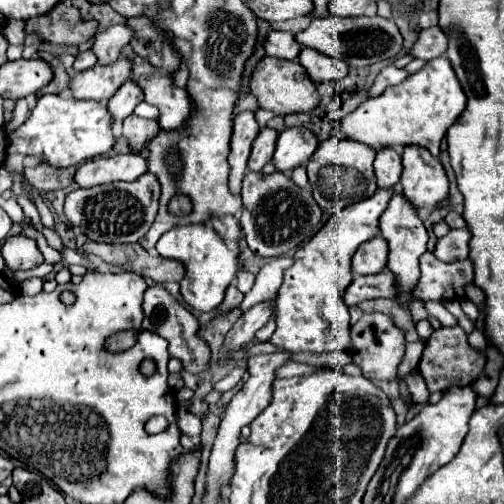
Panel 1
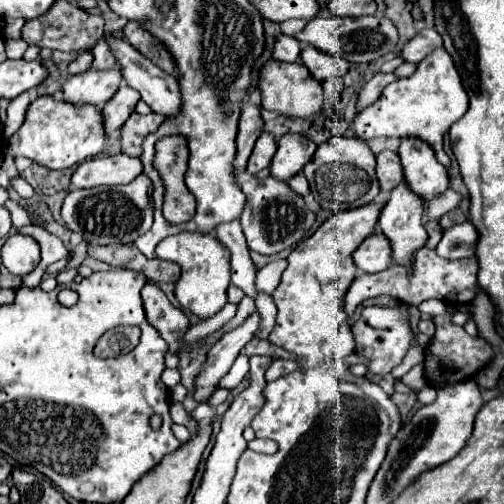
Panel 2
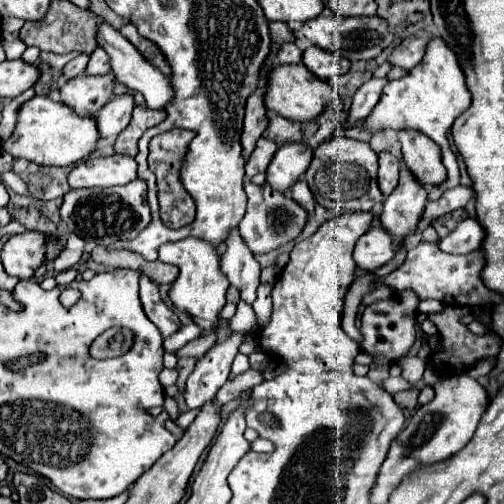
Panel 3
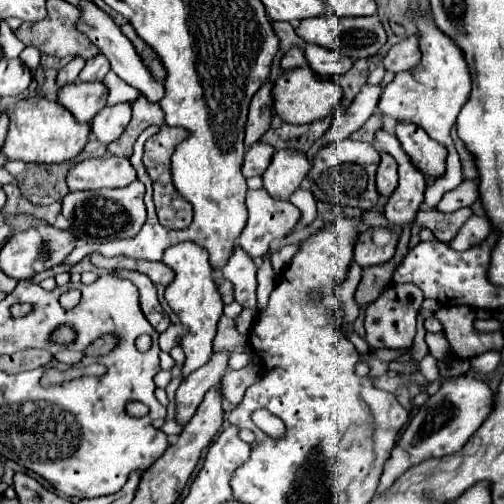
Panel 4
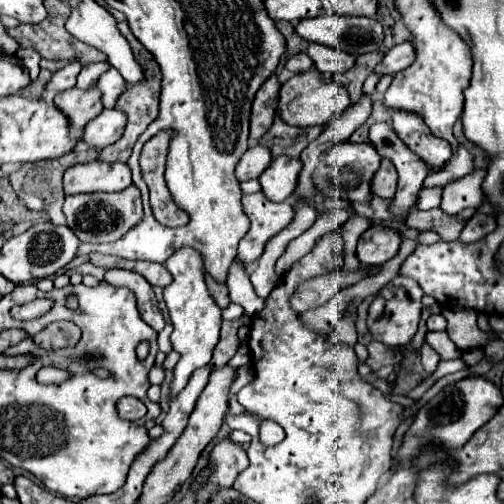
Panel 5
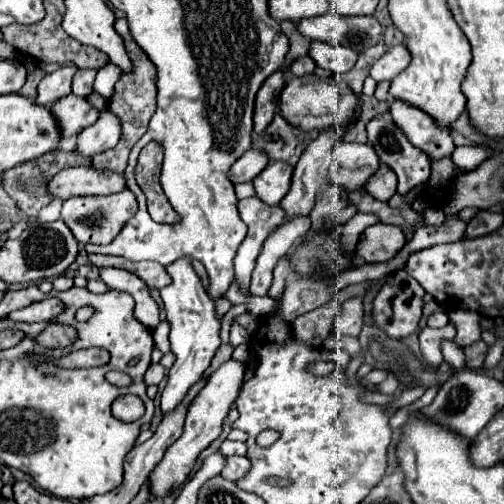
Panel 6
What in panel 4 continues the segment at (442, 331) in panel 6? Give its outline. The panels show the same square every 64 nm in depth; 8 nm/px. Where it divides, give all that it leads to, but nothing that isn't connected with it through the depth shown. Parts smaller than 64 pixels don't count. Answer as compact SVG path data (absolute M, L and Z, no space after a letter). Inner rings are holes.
M426 354L426 356L420 360L420 370L422 370L422 374L426 376L428 382L432 382L432 380L436 380L436 378L440 376L440 374L438 374L438 366L436 366L436 358L430 356L430 354Z

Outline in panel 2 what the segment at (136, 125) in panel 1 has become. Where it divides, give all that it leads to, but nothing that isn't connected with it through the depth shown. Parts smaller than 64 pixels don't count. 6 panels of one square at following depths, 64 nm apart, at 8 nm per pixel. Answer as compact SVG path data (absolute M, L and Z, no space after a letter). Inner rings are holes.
M132 112L132 116L128 118L128 122L122 126L120 130L120 144L122 144L122 152L138 158L140 156L140 144L144 140L144 136L148 132L156 132L156 128L164 122L166 118L162 114L138 114Z

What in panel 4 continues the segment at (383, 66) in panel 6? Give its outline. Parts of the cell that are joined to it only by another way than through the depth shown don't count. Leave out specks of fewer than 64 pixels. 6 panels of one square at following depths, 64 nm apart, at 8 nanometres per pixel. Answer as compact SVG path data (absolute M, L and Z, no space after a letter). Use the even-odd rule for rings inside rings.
M410 36L396 46L388 50L384 56L384 68L390 72L402 72L408 68L414 68L420 62L420 48L418 48L418 36Z

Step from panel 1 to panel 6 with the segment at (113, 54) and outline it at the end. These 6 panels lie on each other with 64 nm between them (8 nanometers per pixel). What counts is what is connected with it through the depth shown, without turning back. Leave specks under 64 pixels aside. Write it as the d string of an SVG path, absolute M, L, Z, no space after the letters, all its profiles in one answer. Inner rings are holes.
M78 70L72 80L72 94L88 96L92 92L94 76L96 76L96 72L92 72L92 70Z

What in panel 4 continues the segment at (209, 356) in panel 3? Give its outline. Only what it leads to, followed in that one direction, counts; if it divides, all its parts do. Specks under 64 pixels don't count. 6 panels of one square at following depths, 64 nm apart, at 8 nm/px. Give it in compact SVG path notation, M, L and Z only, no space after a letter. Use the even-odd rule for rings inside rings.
M228 352L212 354L208 364L200 366L180 384L180 388L176 390L176 416L174 416L178 424L184 426L194 416L200 400L204 398L204 392L220 384L222 376L228 370L228 358L230 358Z

